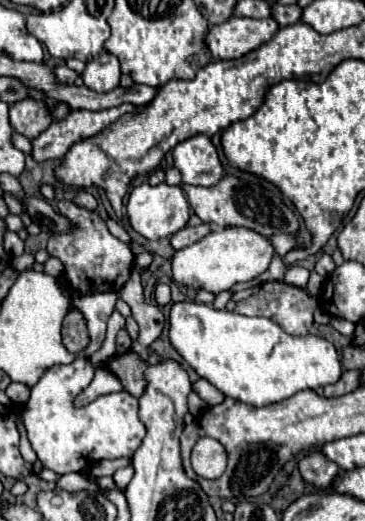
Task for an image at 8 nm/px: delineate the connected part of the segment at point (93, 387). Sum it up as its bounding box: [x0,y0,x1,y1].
[75,369,123,407]

